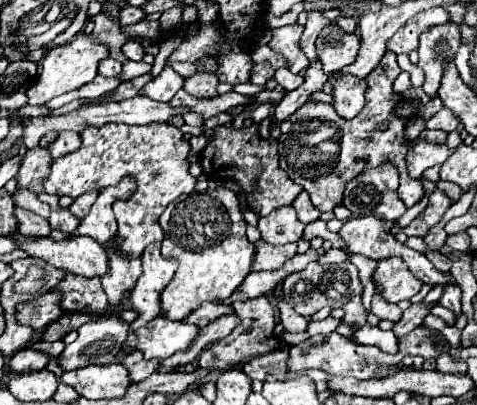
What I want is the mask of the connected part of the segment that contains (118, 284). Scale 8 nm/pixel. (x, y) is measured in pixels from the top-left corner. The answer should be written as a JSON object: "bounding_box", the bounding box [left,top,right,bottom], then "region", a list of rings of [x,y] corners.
{"bounding_box":[100,240,142,306],"region":[[[114,240],[106,242],[104,250],[110,258],[110,264],[108,264],[108,272],[100,280],[102,280],[104,292],[108,294],[108,302],[112,306],[118,306],[118,304],[122,304],[124,296],[132,290],[132,286],[140,278],[142,260],[140,258],[118,256],[116,250],[114,250]]]}

